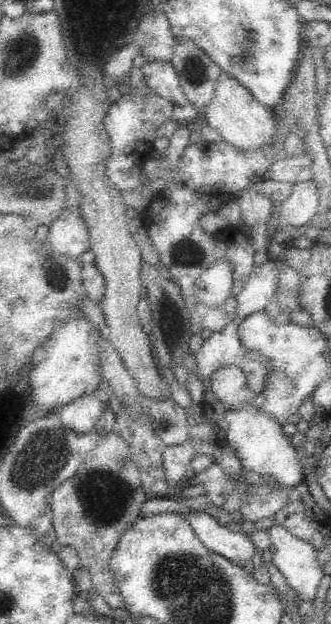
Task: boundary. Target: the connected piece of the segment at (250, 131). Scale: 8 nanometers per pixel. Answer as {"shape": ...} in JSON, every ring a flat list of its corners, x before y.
{"shape":[[221,73,216,82,216,89,212,103,202,110,206,116,208,130,217,131,236,150,260,150,266,144,272,143,272,138,276,136,279,124,277,122,277,112,264,104,257,102,250,92,244,88,236,79]]}

